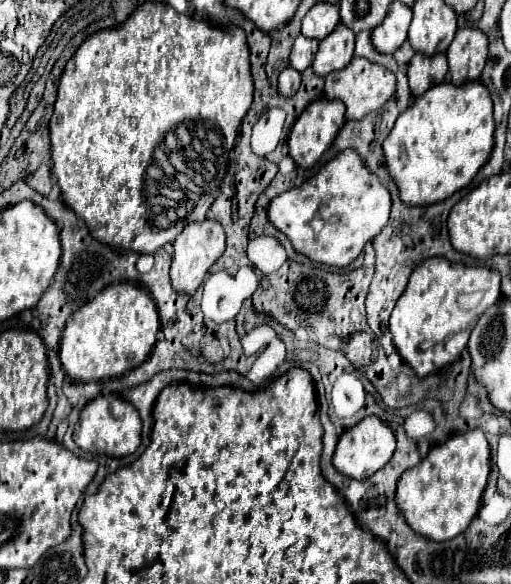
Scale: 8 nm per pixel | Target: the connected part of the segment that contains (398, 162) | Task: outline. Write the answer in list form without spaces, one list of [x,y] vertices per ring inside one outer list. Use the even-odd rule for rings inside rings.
[[[445,81],[417,97],[409,109],[397,117],[389,137],[383,141],[385,165],[401,191],[401,199],[409,205],[433,205],[467,187],[491,155],[493,131],[493,103],[481,81],[465,83],[465,87],[453,87],[453,83]]]

